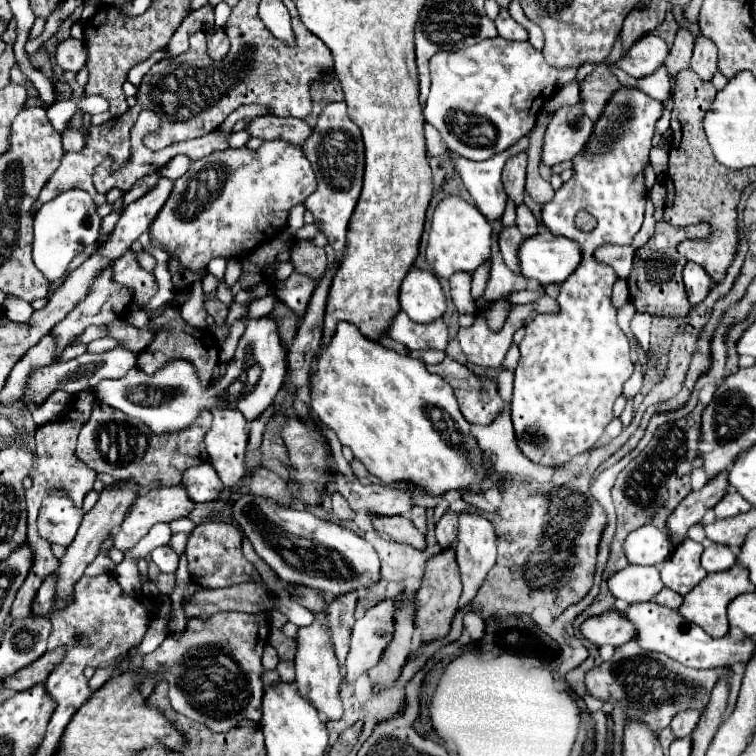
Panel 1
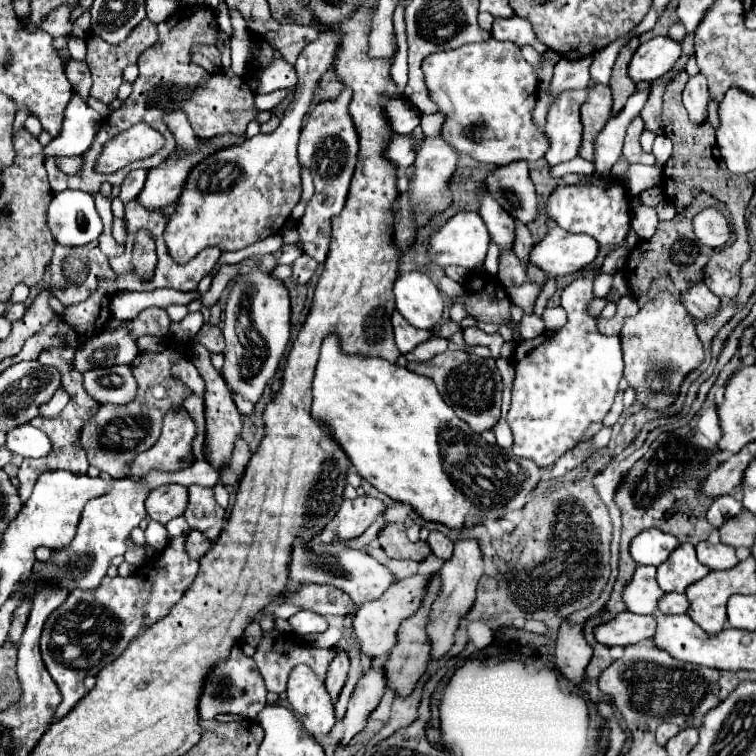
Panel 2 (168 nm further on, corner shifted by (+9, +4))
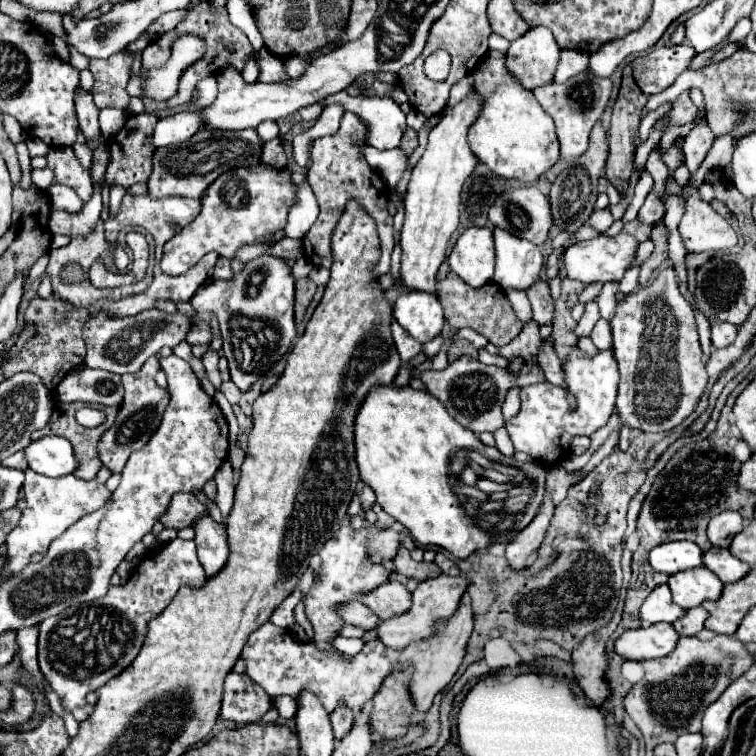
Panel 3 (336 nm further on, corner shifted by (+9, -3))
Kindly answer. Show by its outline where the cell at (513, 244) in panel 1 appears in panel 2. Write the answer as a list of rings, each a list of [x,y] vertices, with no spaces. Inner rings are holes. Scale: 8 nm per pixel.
[[[503,249],[499,255],[499,279],[505,287],[511,285],[523,285],[527,281],[525,275],[525,267],[521,265],[521,261],[515,257],[515,253],[511,249]]]

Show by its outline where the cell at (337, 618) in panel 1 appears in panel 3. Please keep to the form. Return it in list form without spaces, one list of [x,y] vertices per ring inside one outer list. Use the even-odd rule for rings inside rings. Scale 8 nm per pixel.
[[[343,706],[337,708],[337,710],[333,712],[333,716],[331,716],[331,724],[333,724],[333,734],[335,734],[335,738],[341,740],[345,734],[349,734],[353,722],[355,722],[355,716],[353,716],[347,708],[343,708]]]

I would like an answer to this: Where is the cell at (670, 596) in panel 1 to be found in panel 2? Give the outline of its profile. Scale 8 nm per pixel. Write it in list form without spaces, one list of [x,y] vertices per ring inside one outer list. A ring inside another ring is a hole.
[[[665,593],[663,597],[661,597],[661,601],[657,603],[657,609],[661,611],[661,613],[685,613],[687,611],[687,607],[689,607],[689,601],[687,601],[687,597],[685,595],[681,595],[681,593]]]

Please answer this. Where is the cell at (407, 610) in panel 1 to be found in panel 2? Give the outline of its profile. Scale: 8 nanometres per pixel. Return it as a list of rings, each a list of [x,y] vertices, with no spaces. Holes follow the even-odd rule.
[[[373,665],[371,669],[363,671],[363,675],[359,677],[357,687],[349,699],[345,719],[343,719],[347,729],[341,737],[341,745],[347,745],[351,741],[351,737],[357,735],[365,727],[369,713],[379,705],[379,701],[385,693],[385,673],[381,673],[381,669],[383,669],[383,665],[379,665],[379,667]]]

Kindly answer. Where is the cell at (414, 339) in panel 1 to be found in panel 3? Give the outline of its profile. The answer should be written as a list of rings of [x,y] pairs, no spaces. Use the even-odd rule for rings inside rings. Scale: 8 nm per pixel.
[[[395,320],[391,322],[391,332],[393,332],[393,340],[403,364],[407,364],[411,358],[415,358],[421,352],[421,344],[415,338],[411,338]]]

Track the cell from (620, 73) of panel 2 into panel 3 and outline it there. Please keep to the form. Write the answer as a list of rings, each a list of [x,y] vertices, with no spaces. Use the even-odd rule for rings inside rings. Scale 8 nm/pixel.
[[[625,66],[623,70],[623,82],[621,82],[621,90],[613,108],[613,116],[611,116],[611,128],[609,128],[609,160],[605,166],[605,178],[621,192],[625,194],[629,188],[629,180],[633,174],[633,150],[635,150],[635,136],[637,136],[637,128],[639,128],[639,120],[645,108],[645,94],[637,88],[633,76],[631,76],[631,68]]]

